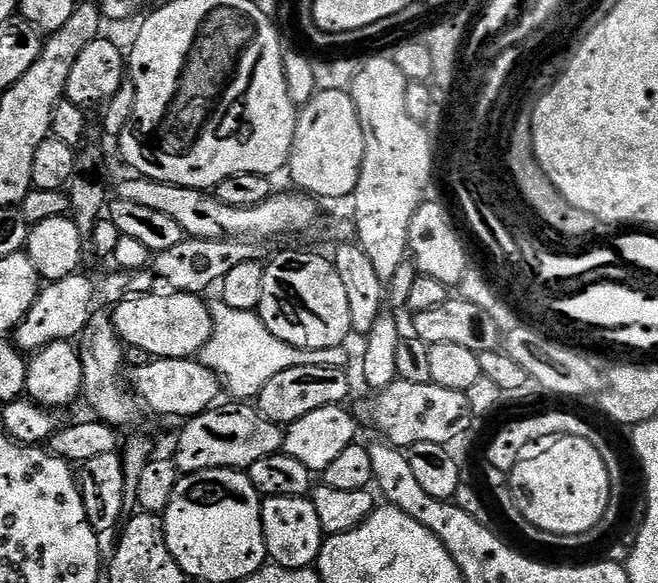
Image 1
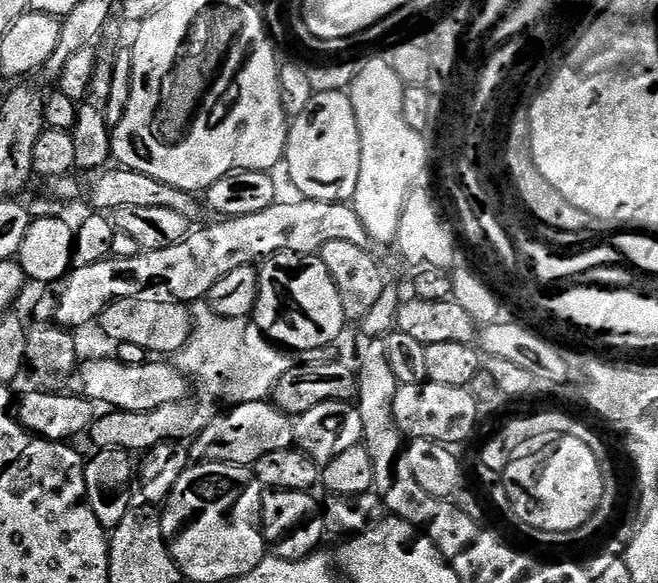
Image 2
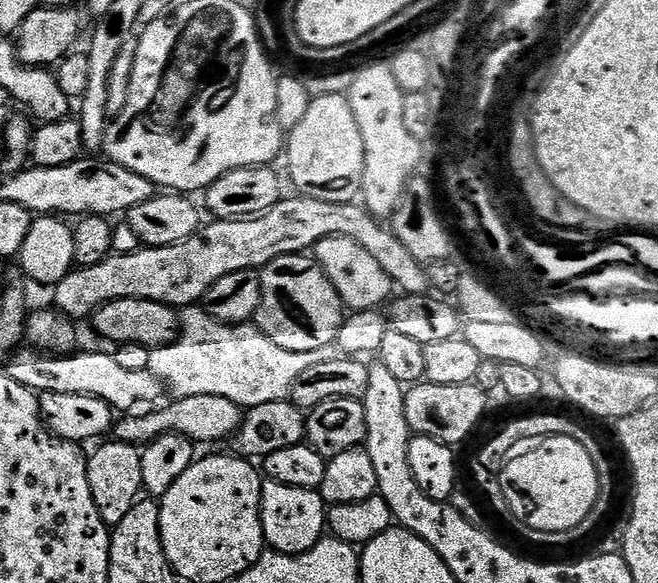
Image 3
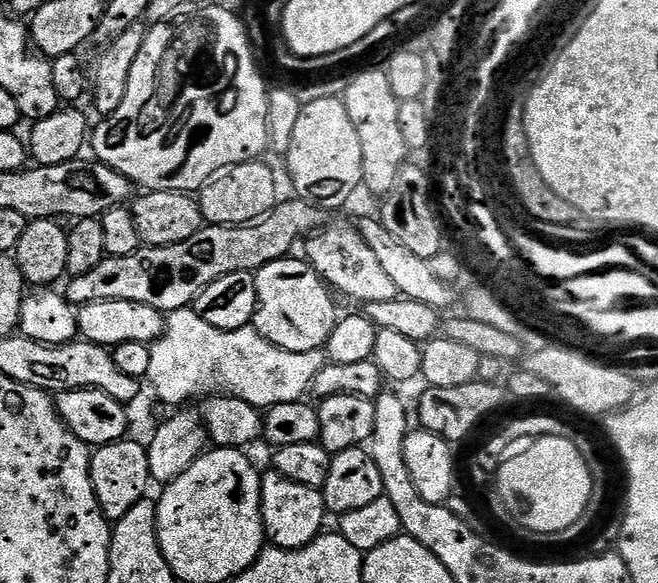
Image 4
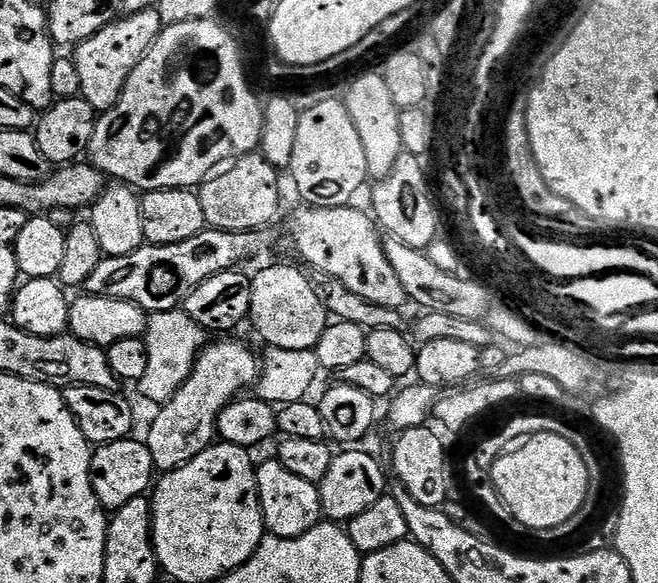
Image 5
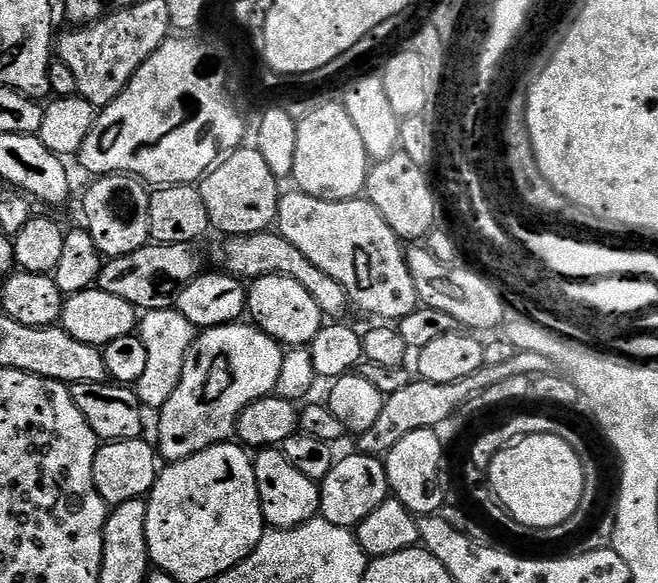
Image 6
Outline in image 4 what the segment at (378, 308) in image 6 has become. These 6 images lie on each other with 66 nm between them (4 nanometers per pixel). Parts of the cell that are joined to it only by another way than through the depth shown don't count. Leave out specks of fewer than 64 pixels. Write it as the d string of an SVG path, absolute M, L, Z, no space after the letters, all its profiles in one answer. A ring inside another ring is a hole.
M336 224L333 228L325 227L317 231L307 241L306 259L313 270L323 278L325 284L337 293L357 300L361 305L366 302L390 302L398 295L392 279L386 274L382 262L378 262L374 250L362 238L359 227L347 228L344 224ZM325 231L325 232L324 232ZM336 288L337 289L336 289Z

